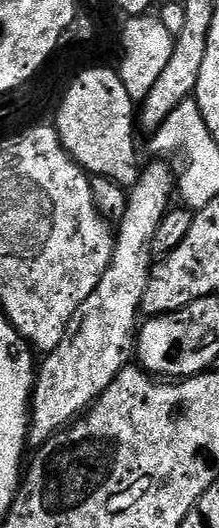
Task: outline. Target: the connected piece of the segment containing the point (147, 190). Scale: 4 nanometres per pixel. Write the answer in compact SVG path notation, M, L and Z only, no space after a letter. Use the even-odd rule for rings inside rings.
M145 164L137 185L129 192L129 205L127 214L123 214L120 224L115 228L113 242L113 257L109 268L103 274L99 286L91 290L87 302L75 310L59 346L51 350L40 361L35 372L33 381L33 398L29 405L29 439L28 443L33 446L46 444L56 432L69 427L89 405L95 403L115 382L115 378L130 363L135 352L135 333L139 328L139 313L141 312L141 299L149 285L151 271L151 249L155 230L159 230L159 222L163 222L166 212L171 207L169 199L175 196L175 172L172 172L165 164Z

